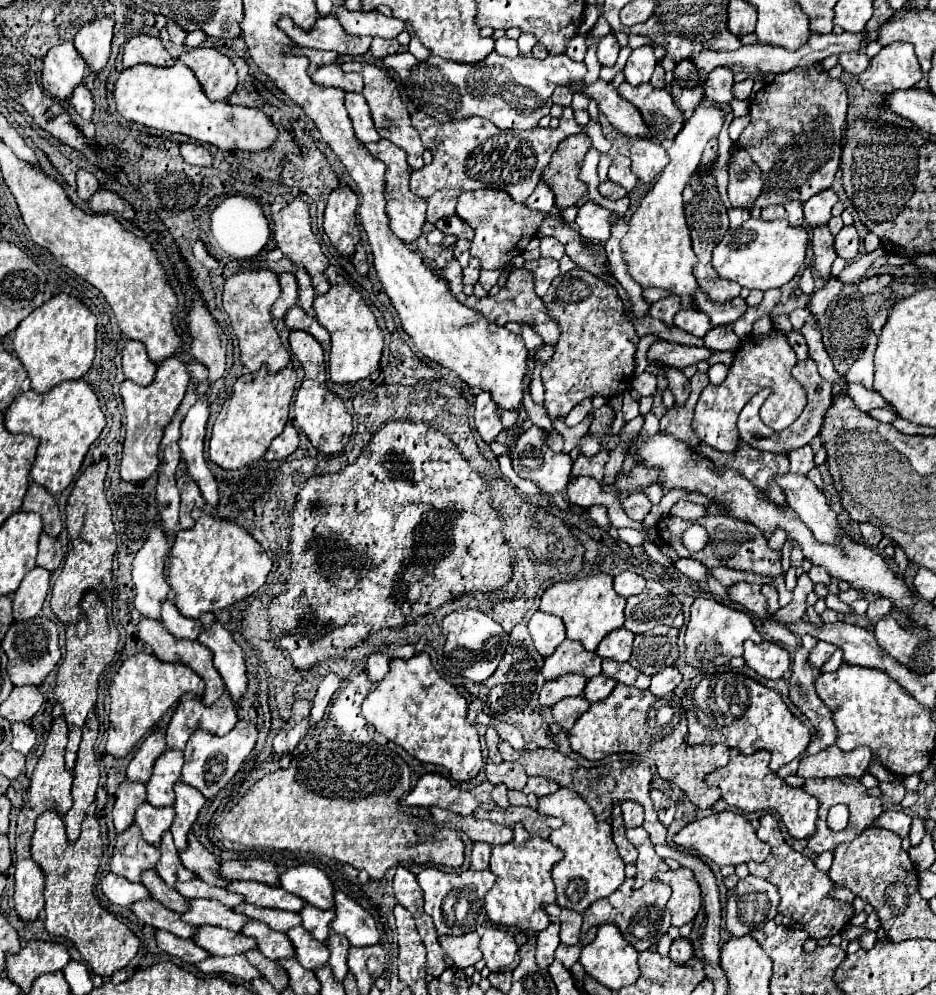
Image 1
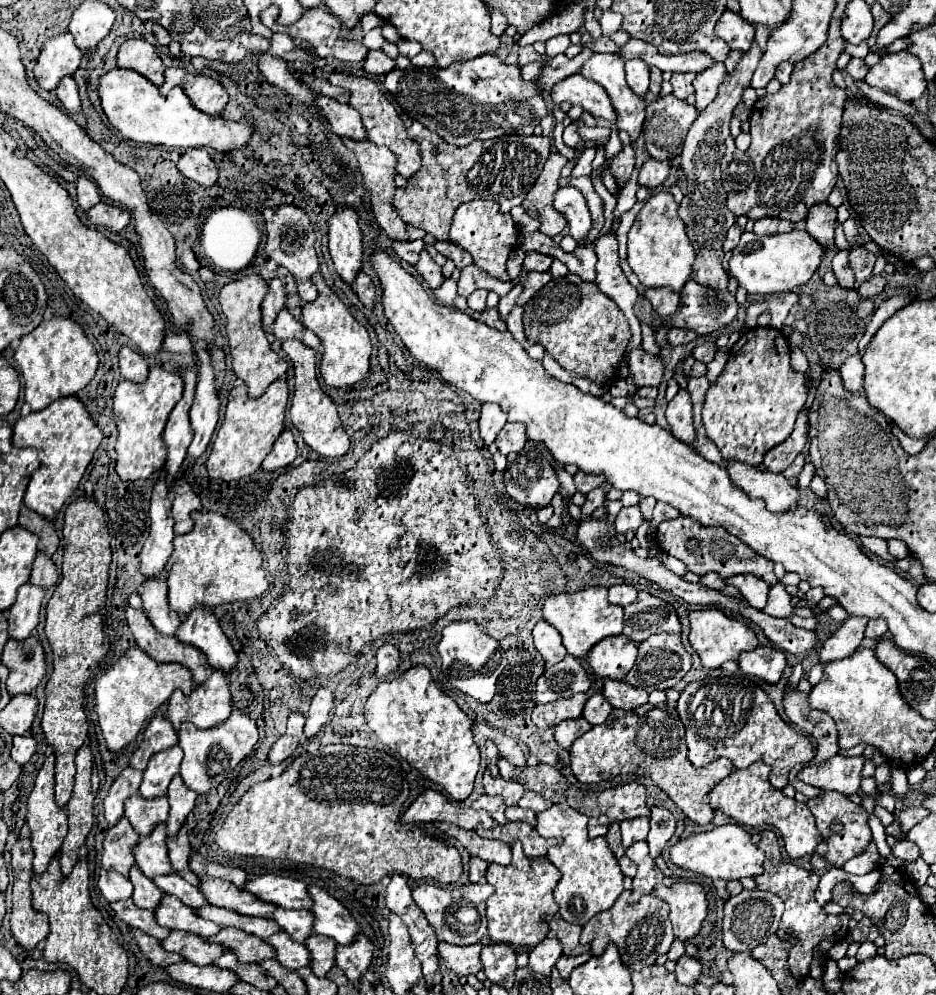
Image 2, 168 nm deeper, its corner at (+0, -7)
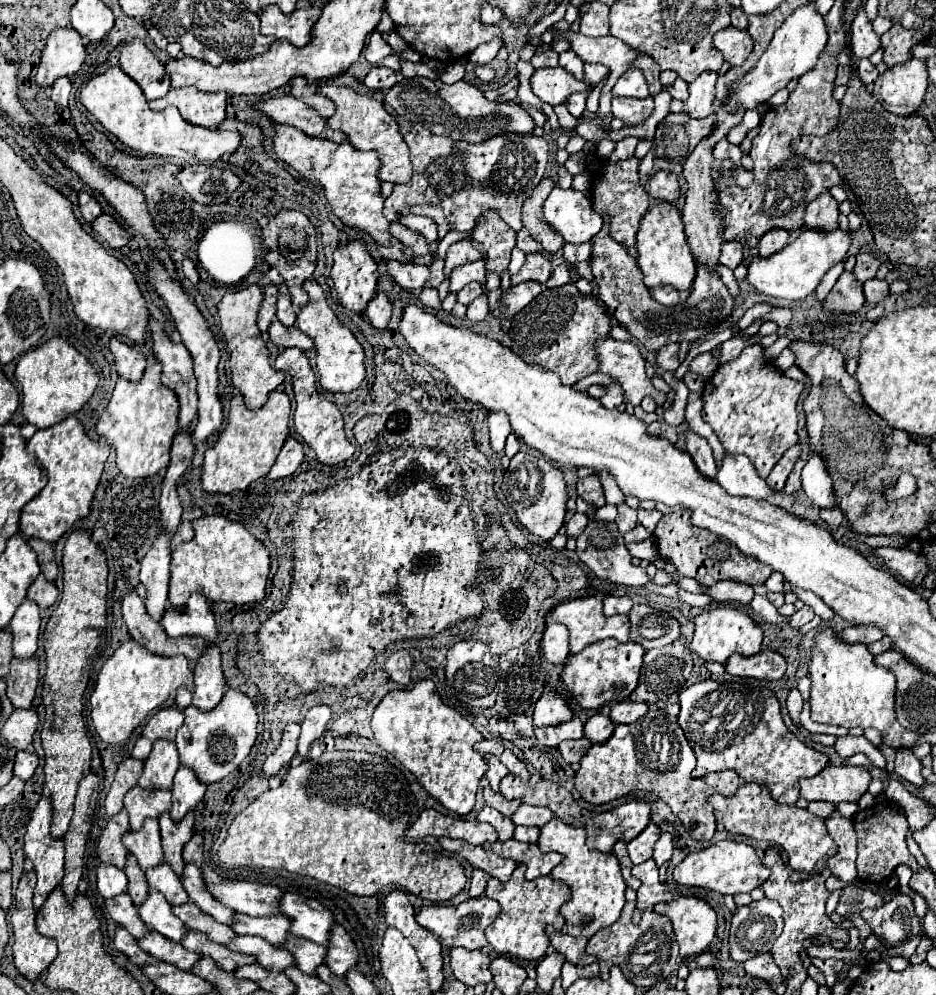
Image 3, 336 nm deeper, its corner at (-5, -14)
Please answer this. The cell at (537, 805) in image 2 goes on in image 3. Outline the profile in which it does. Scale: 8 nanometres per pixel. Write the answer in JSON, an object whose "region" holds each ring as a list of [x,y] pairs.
{"region":[[[521,804],[517,808],[517,812],[511,816],[511,820],[515,824],[523,824],[523,826],[543,826],[553,818],[553,812],[547,810],[547,806],[529,806],[529,804]]]}

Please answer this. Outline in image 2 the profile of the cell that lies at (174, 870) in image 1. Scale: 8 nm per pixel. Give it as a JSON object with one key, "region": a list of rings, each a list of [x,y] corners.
{"region":[[[158,825],[150,831],[148,837],[140,837],[134,845],[134,859],[136,865],[142,869],[146,877],[168,875],[172,873],[168,851],[166,851],[166,827]]]}

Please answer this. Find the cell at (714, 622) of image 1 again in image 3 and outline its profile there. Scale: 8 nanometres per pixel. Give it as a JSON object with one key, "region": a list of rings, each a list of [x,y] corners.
{"region":[[[717,606],[695,618],[695,636],[691,640],[691,650],[705,662],[727,662],[735,652],[741,656],[753,656],[761,650],[763,632],[761,628],[739,608]]]}

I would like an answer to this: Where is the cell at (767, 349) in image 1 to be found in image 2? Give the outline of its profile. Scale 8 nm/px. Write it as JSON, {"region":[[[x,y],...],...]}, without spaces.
{"region":[[[770,327],[742,333],[728,353],[724,371],[706,391],[702,421],[724,459],[760,465],[770,447],[790,437],[796,417],[806,403],[808,379],[806,373],[796,373],[790,367],[790,345],[780,331]]]}

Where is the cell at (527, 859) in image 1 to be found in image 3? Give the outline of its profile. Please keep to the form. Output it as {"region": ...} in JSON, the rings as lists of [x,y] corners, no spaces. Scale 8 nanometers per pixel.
{"region":[[[519,864],[507,882],[491,878],[487,882],[485,894],[497,900],[501,906],[499,916],[485,930],[487,942],[493,946],[493,950],[519,950],[519,952],[497,952],[497,954],[515,956],[519,960],[541,960],[545,956],[545,950],[549,948],[549,936],[545,934],[545,926],[553,924],[557,930],[561,930],[565,924],[565,918],[561,916],[559,908],[563,902],[569,900],[571,896],[569,888],[551,876],[527,880],[525,866]]]}

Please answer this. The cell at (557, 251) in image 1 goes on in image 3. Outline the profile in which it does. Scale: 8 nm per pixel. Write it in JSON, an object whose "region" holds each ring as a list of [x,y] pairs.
{"region":[[[527,254],[523,268],[515,276],[511,276],[511,284],[519,284],[527,280],[545,284],[549,276],[551,276],[551,260],[545,254]]]}

